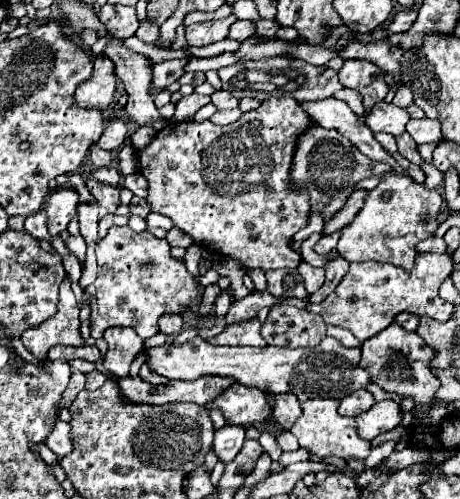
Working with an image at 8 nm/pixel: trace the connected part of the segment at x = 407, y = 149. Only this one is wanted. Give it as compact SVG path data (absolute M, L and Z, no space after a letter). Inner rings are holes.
M403 133L401 137L397 137L397 147L399 147L399 153L405 159L409 159L411 163L415 163L415 165L423 165L425 163L425 159L421 157L421 153L417 149L417 143L411 139L409 133Z

